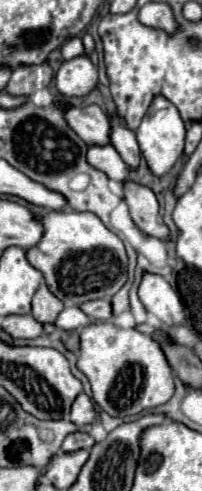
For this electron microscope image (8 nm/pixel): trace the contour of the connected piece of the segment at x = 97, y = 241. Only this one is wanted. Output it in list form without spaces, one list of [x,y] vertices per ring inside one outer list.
[[[68,210],[68,212],[50,212],[40,218],[44,218],[44,238],[40,240],[40,246],[36,246],[36,250],[28,250],[28,260],[36,270],[44,274],[46,284],[64,302],[64,306],[80,306],[88,300],[112,298],[128,282],[126,248],[122,240],[114,232],[110,232],[96,214]]]

